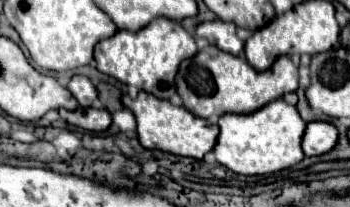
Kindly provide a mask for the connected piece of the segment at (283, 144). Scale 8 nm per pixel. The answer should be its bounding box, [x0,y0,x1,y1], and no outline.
[215,99,305,175]

